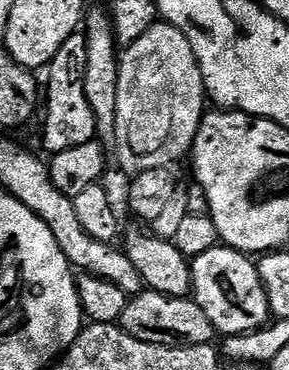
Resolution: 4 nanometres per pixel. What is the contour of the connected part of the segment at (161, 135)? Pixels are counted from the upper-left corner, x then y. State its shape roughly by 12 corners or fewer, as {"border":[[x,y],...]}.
{"border":[[160,20],[126,46],[113,152],[127,175],[188,156],[207,88]]}

